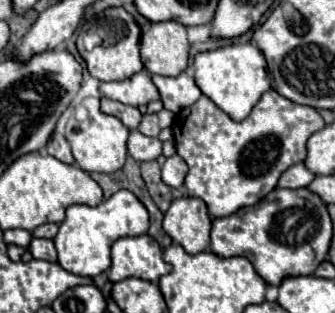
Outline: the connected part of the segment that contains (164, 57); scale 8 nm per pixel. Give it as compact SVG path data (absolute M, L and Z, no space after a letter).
M176 21L152 23L142 35L142 63L152 75L176 77L188 65L190 43L186 39L186 27Z

